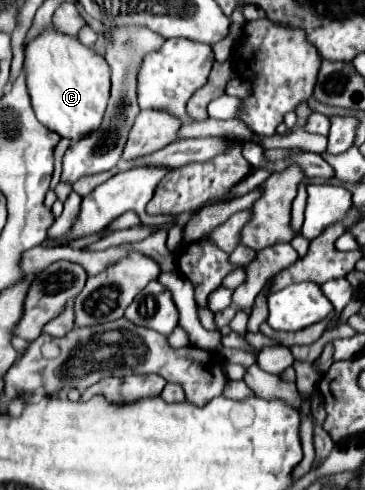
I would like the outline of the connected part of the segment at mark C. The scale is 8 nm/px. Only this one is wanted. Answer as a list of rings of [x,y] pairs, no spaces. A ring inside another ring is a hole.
[[[44,28],[24,48],[26,86],[36,118],[62,138],[78,140],[98,130],[110,96],[110,68],[104,56],[78,42],[76,36]]]

